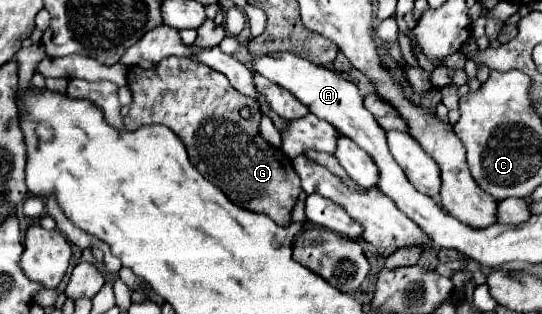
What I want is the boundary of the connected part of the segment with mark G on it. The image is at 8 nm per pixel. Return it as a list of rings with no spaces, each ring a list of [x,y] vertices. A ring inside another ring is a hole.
[[[168,57],[154,69],[130,67],[128,87],[132,91],[132,103],[124,117],[126,129],[138,129],[146,123],[170,127],[186,145],[192,165],[222,189],[230,201],[248,211],[264,213],[282,227],[290,225],[290,211],[302,191],[300,177],[292,161],[258,135],[262,113],[254,97],[238,93],[220,71],[188,57]],[[244,105],[252,107],[250,121],[240,117]]]

